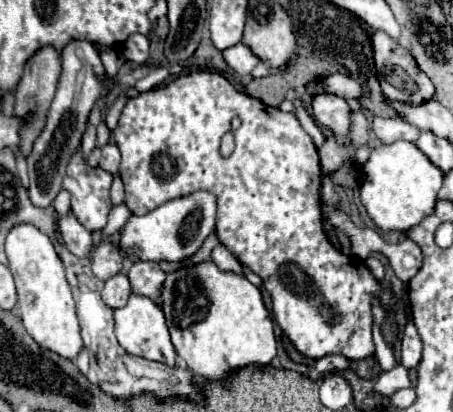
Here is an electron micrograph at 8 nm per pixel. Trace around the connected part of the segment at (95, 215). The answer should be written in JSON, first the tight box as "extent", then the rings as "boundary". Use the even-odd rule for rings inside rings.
{"extent":[64,150,112,232],"boundary":[[[80,150],[74,154],[70,160],[70,166],[64,176],[64,188],[72,194],[72,212],[74,216],[92,232],[92,230],[102,230],[106,226],[106,218],[112,210],[110,204],[110,184],[112,184],[112,174],[104,172],[102,168],[88,168],[86,162],[82,160]]]}

